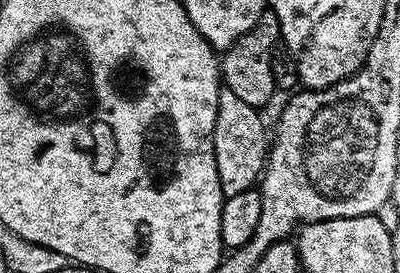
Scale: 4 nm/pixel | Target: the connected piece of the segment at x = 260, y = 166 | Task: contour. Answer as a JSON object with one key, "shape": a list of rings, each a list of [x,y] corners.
{"shape":[[[221,90],[218,97],[218,121],[214,125],[214,161],[218,165],[218,181],[225,199],[255,188],[263,174],[270,150],[269,132],[264,132],[264,119],[257,108],[246,105],[235,93]]]}

